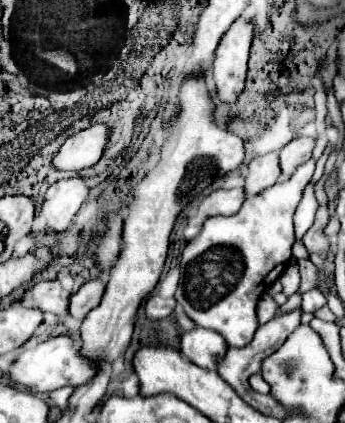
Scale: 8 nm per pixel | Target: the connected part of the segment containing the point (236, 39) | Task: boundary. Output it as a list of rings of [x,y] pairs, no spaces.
[[[237,19],[217,47],[213,61],[213,81],[217,85],[217,97],[225,103],[235,103],[243,91],[251,39],[251,23]]]

